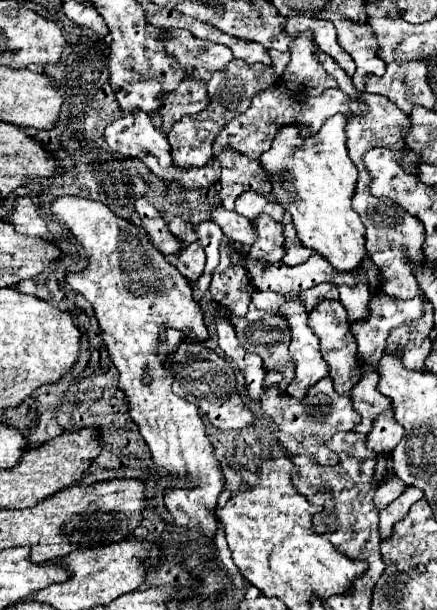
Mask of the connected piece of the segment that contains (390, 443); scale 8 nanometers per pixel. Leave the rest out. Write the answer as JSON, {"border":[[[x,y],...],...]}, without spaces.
{"border":[[[384,413],[380,419],[376,419],[372,431],[366,435],[368,437],[368,447],[372,451],[380,453],[390,453],[404,437],[404,428],[390,417],[390,413]]]}

